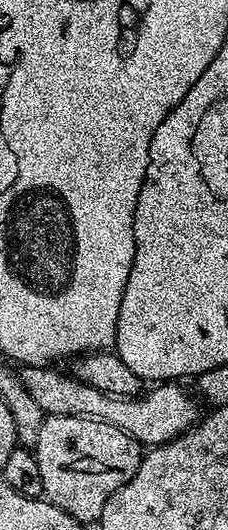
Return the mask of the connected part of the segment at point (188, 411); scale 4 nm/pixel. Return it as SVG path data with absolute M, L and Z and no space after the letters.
M23 366L21 373L25 388L29 388L29 396L41 404L44 415L65 416L66 418L95 418L105 424L113 424L113 428L121 428L133 440L137 440L144 448L160 446L172 442L186 430L200 421L201 413L195 407L196 399L186 394L179 384L155 384L151 390L140 393L133 398L114 398L105 392L97 392L97 388L89 388L89 384L78 382L70 373L63 374L59 368L41 366Z

